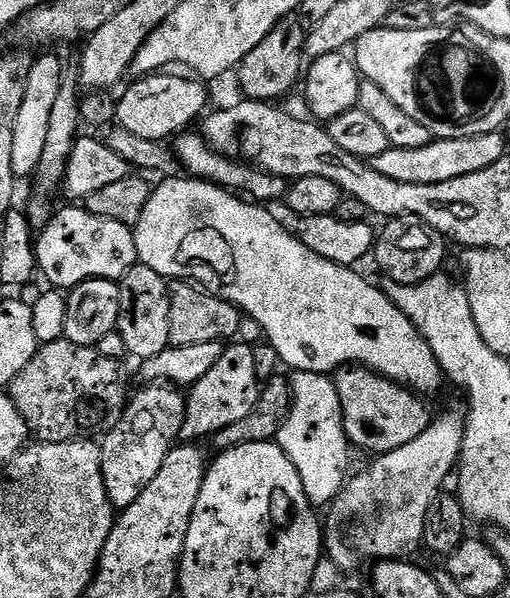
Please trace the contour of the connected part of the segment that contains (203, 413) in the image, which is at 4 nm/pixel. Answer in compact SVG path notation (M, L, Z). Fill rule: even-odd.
M235 341L224 346L213 369L209 369L209 373L192 383L186 392L187 416L183 418L182 438L187 441L203 441L199 439L206 435L207 438L214 437L221 429L233 425L233 421L241 421L241 417L250 413L257 403L260 390L261 382L257 377L256 366L253 365L252 344Z

